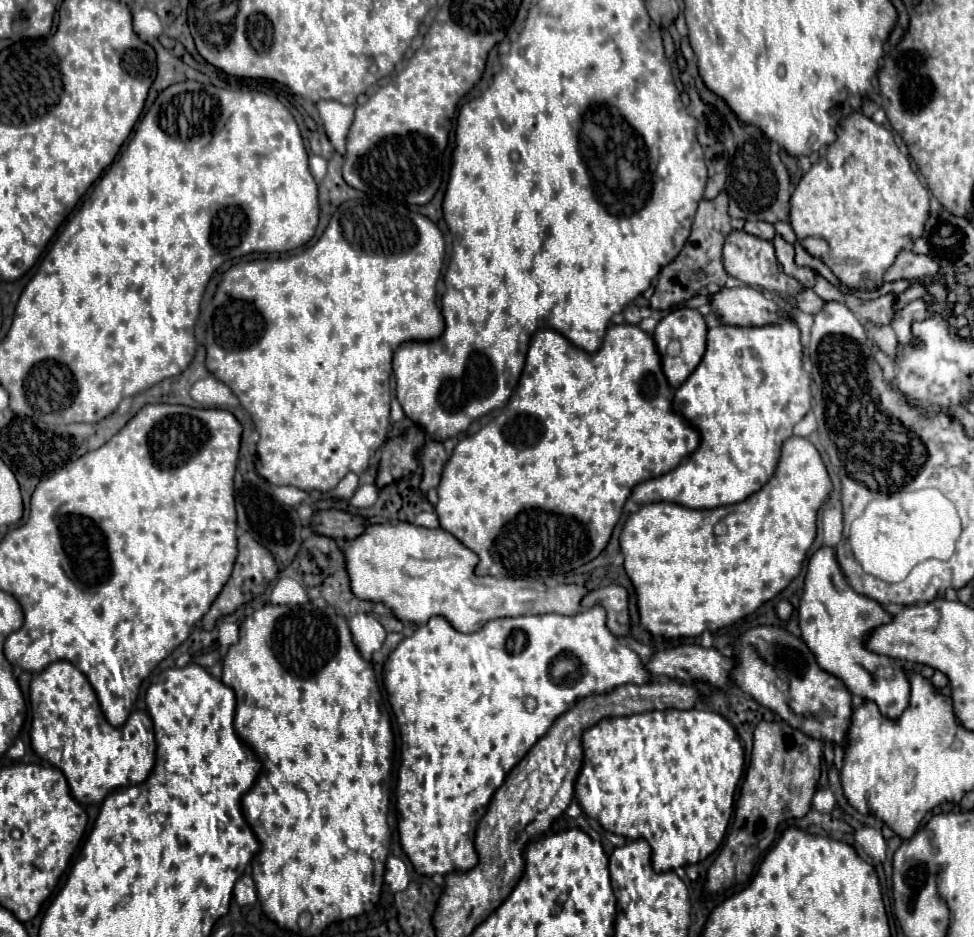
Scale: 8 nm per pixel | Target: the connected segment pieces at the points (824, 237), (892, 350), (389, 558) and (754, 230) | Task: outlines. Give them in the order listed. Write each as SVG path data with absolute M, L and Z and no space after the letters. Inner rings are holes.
M858 110L842 118L836 142L796 184L790 198L790 226L806 250L838 276L840 284L852 290L876 290L882 286L882 276L894 264L896 254L924 234L928 210L928 192L912 172L908 158L898 150L892 132Z
M868 322L866 324L866 328L868 330L872 330L872 338L874 338L874 342L878 344L878 348L880 350L884 350L890 358L896 354L896 334L894 334L894 330L890 328L890 326L876 326L876 324L872 324L872 322Z
M410 522L366 524L364 532L342 546L352 594L360 600L380 602L392 608L398 620L426 624L432 616L444 616L458 632L476 632L488 620L528 614L576 614L586 588L560 584L548 588L524 578L474 576L478 556L442 528L422 528Z
M746 222L744 230L746 230L748 234L758 236L758 238L764 238L764 240L772 240L774 234L776 234L774 226L768 224L768 222Z

